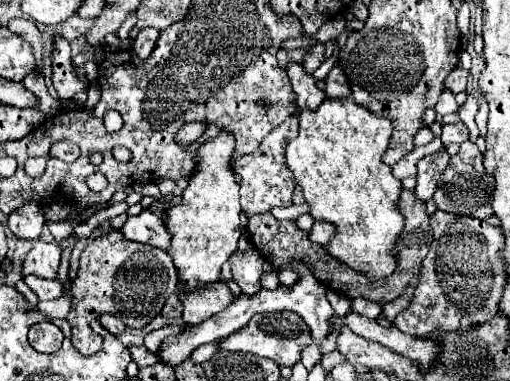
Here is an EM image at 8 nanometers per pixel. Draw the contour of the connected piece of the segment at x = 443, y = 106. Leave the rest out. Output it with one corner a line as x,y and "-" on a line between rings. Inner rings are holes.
444,90
442,94
440,94
440,102
436,104
436,108
434,108
440,116
444,116
444,114
454,114
456,110
458,110
458,104
456,104
456,100
454,100
454,94
450,92
450,90

